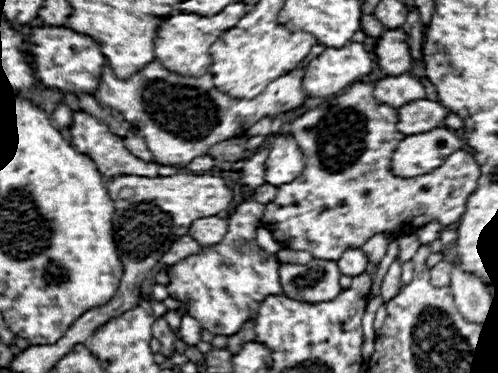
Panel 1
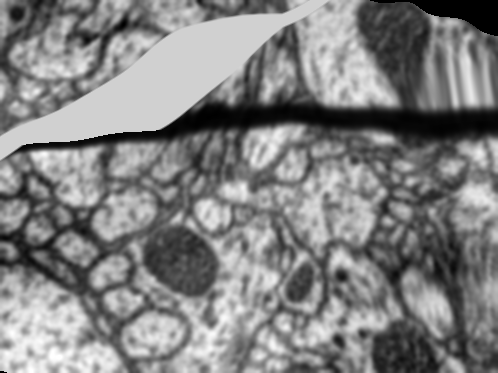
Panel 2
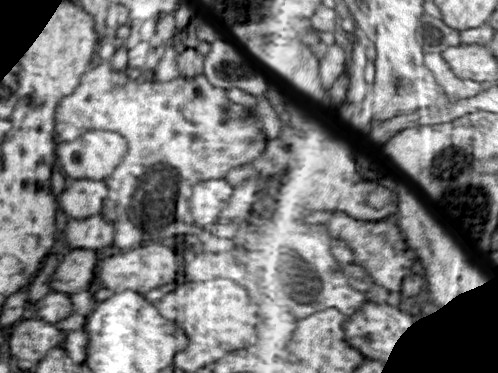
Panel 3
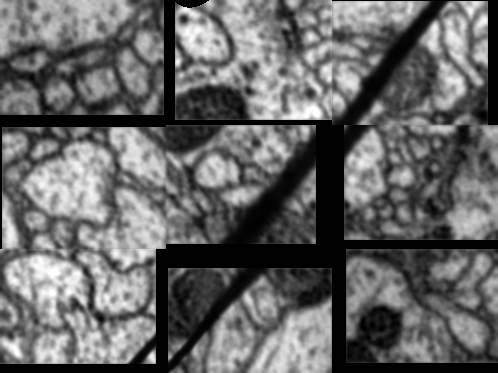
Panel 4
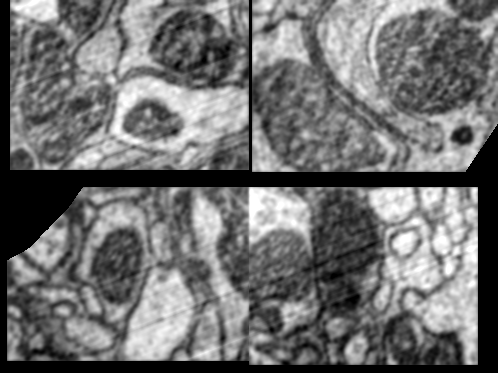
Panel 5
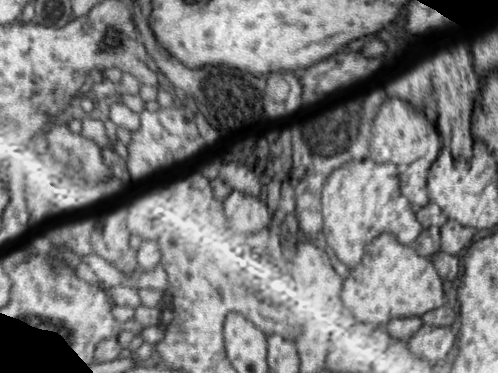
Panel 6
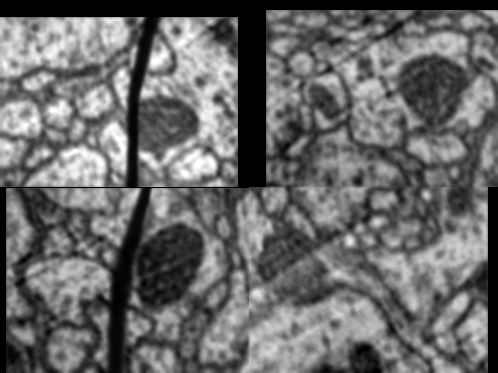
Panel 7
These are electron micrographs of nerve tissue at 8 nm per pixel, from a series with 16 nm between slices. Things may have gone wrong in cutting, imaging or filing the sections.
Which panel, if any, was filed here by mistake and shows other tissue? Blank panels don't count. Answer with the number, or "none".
5

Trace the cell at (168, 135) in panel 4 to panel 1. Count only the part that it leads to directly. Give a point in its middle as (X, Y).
(340, 202)

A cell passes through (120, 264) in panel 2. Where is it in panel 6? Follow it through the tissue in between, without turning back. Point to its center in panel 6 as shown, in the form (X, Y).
(311, 347)

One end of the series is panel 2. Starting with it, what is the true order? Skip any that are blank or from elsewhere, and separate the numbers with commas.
2, 4, 6, 3, 7, 1

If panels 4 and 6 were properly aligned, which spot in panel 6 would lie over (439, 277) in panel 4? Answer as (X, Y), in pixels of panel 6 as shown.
(121, 6)

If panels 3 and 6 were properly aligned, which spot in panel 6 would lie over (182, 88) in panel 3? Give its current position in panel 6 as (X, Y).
(172, 260)

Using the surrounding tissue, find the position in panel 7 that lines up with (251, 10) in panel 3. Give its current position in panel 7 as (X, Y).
(417, 96)

